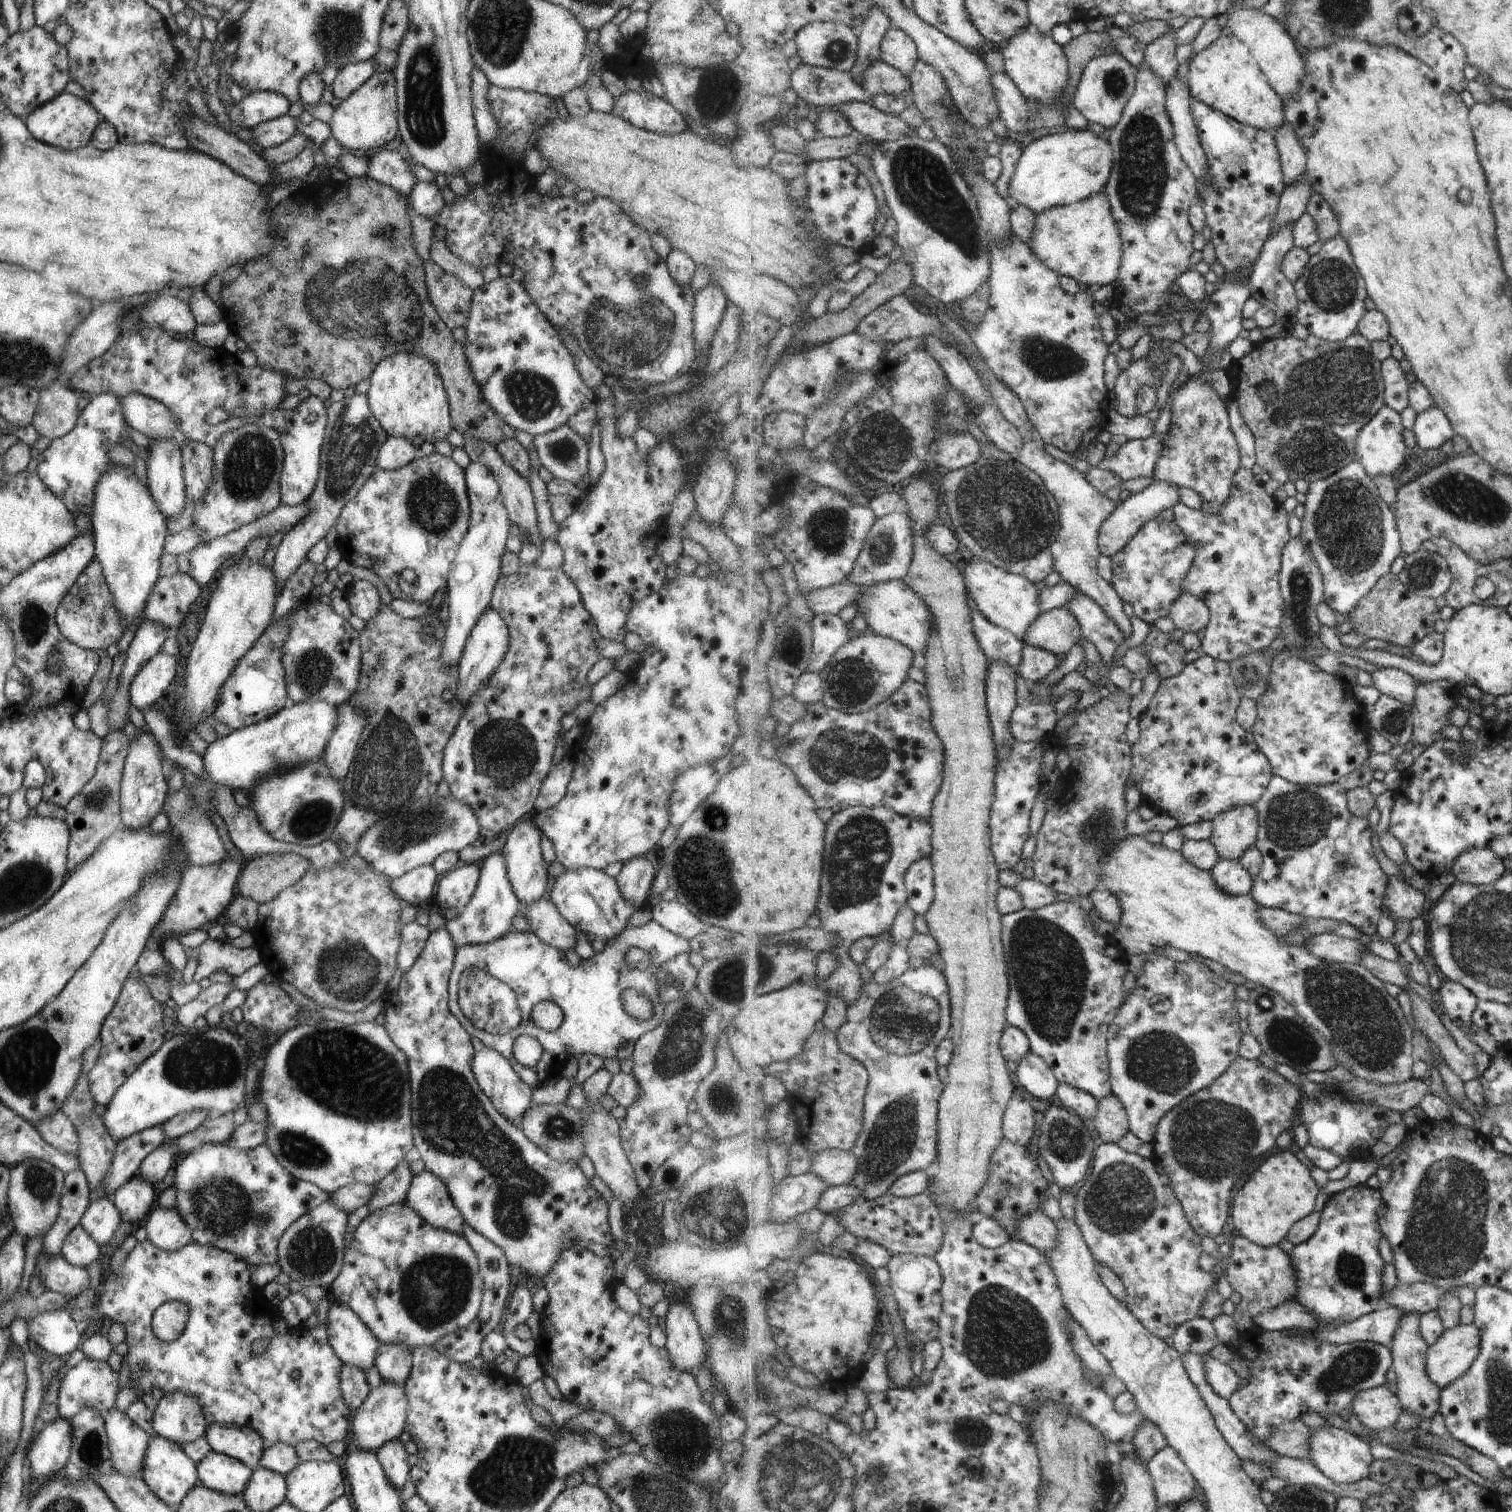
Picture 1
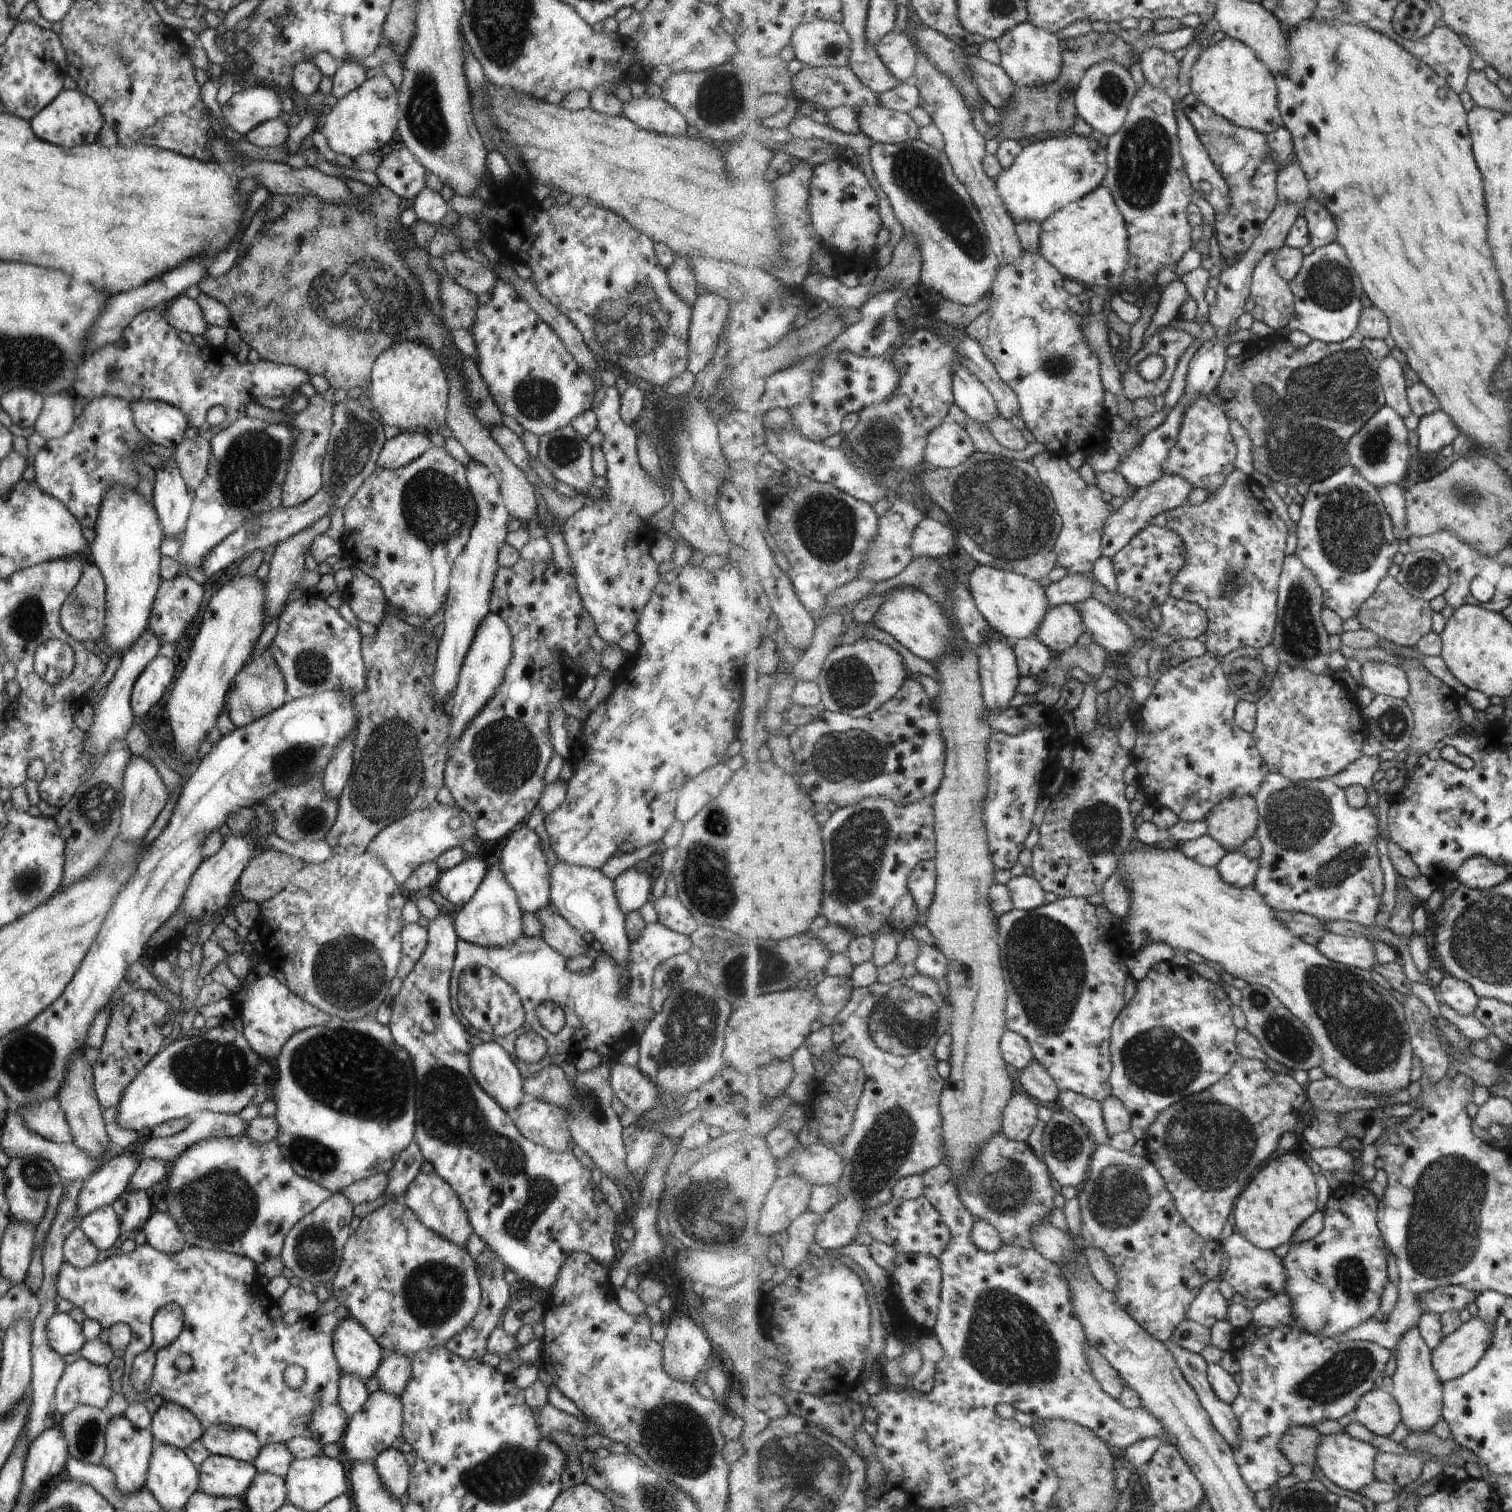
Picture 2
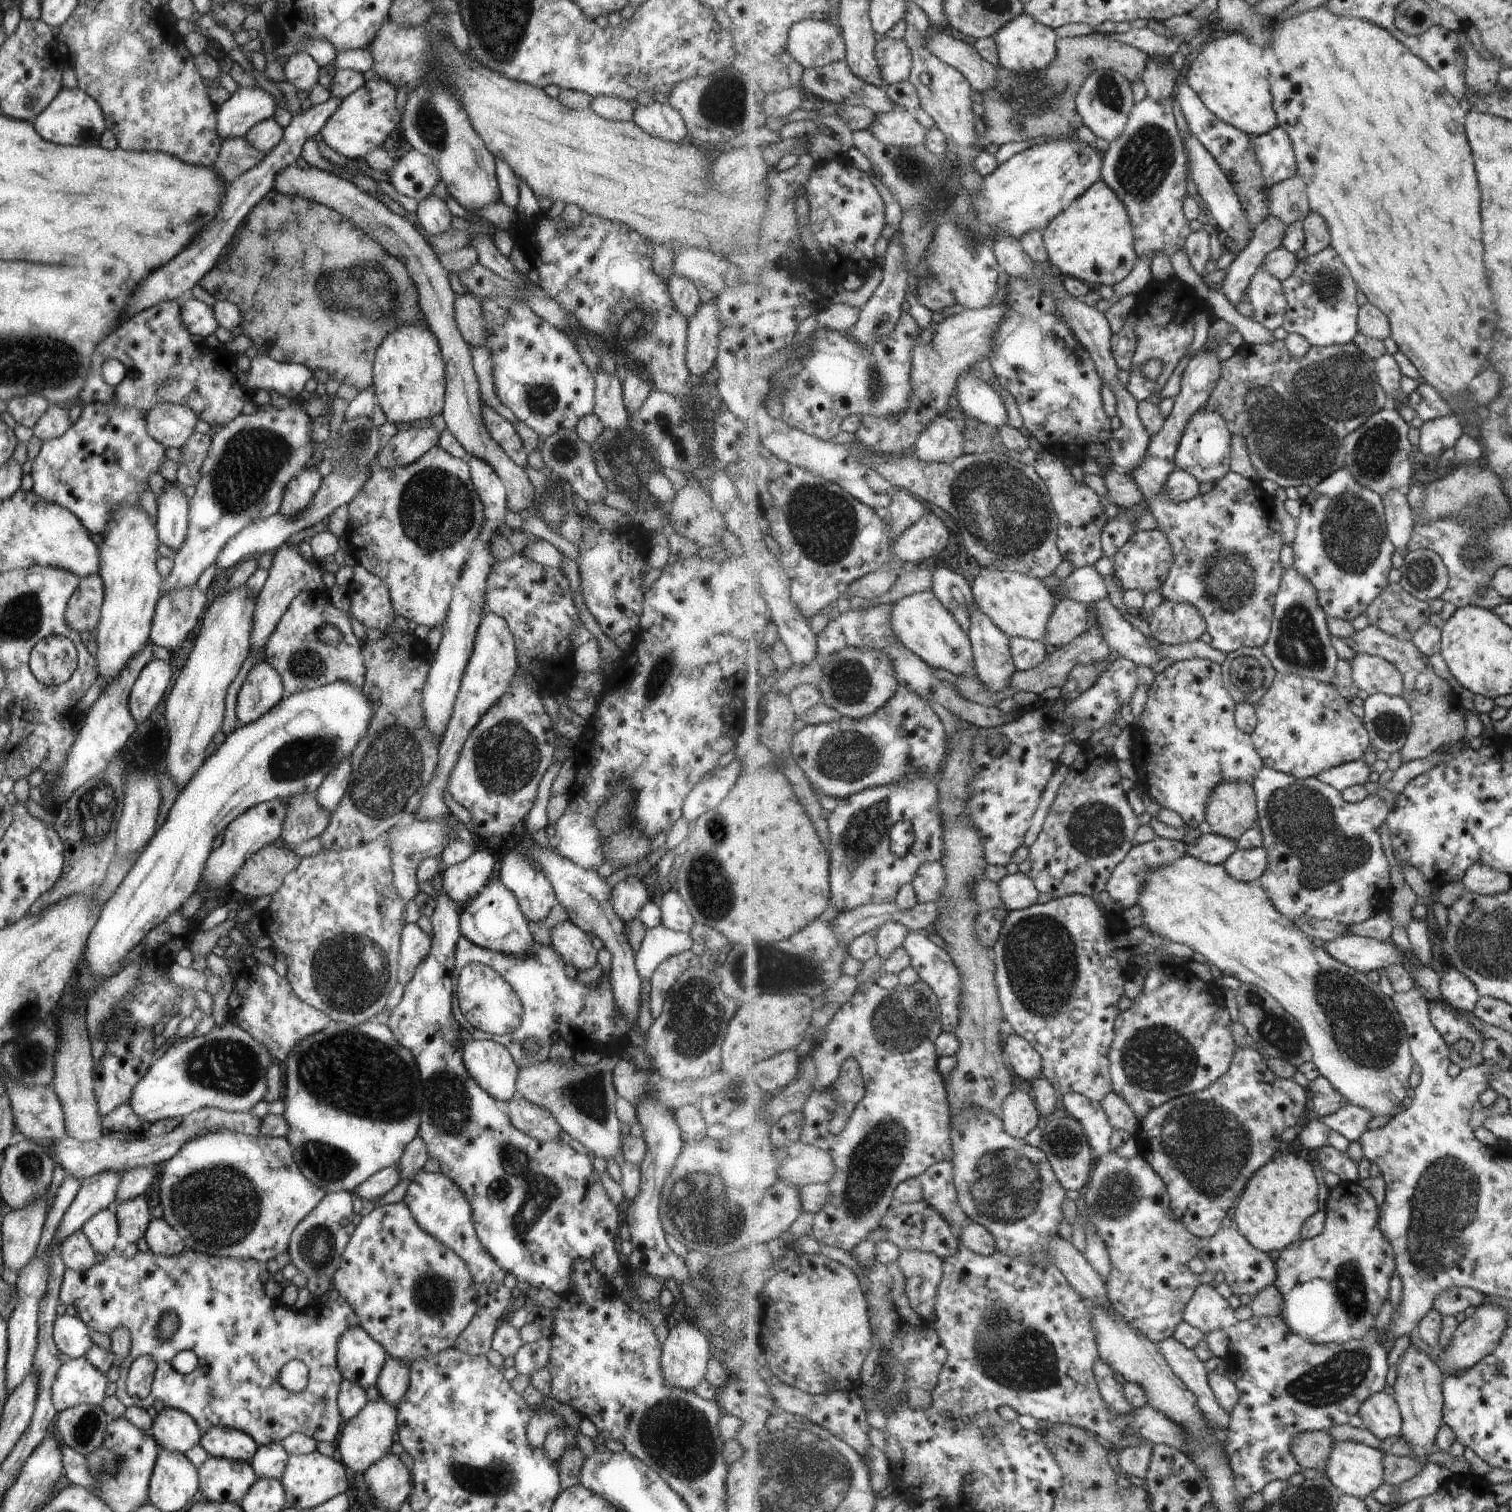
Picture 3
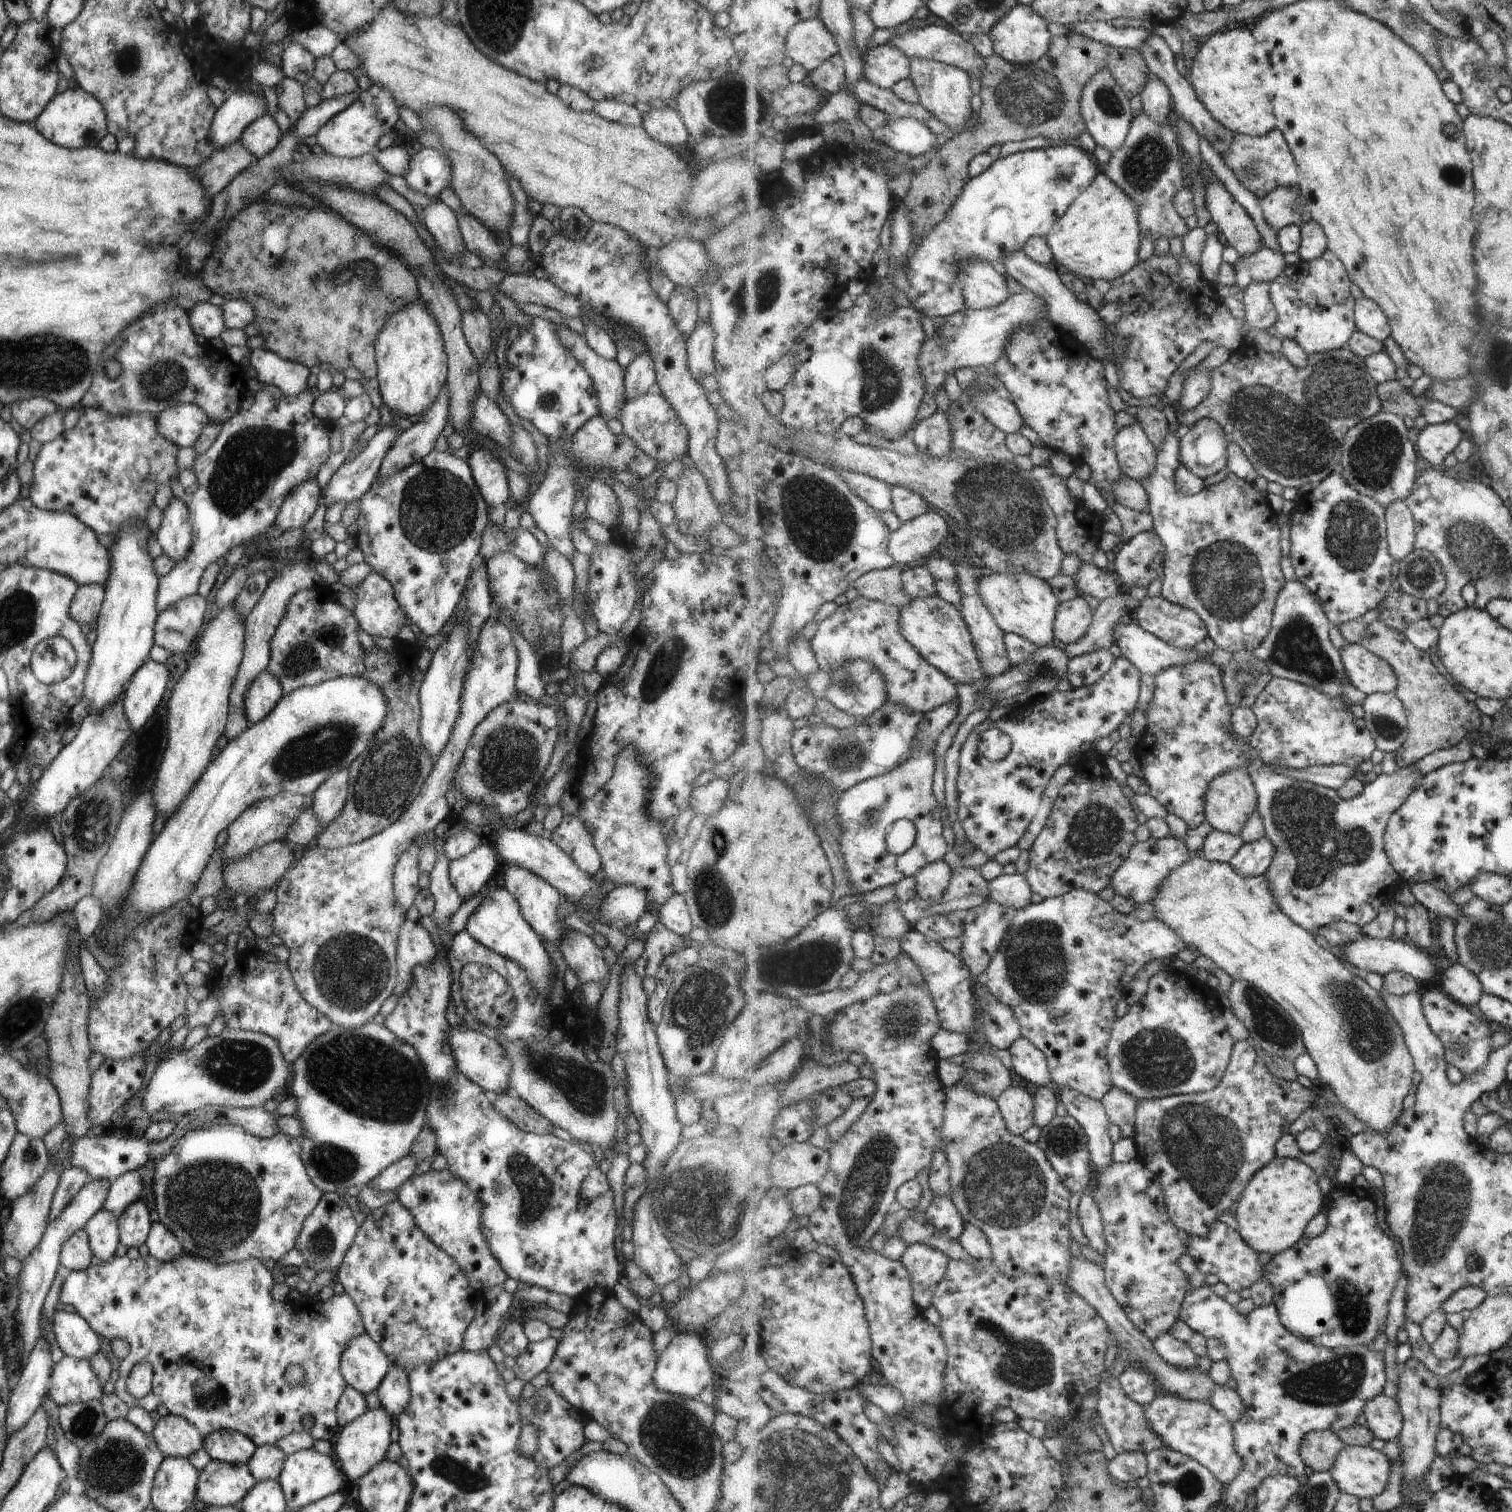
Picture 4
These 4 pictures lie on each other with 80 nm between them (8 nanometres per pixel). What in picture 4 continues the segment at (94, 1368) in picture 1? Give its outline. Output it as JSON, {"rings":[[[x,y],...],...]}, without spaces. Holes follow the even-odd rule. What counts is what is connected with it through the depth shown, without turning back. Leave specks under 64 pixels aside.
{"rings":[[[63,1357],[52,1366],[47,1394],[57,1406],[100,1400],[102,1384],[87,1359]]]}

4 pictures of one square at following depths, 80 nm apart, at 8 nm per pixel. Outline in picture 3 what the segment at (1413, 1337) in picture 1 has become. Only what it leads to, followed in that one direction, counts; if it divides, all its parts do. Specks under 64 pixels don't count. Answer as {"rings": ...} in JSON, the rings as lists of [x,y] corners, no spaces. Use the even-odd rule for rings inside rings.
{"rings":[[[1412,1344],[1405,1350],[1397,1364],[1396,1381],[1393,1384],[1395,1400],[1400,1404],[1403,1419],[1402,1434],[1413,1446],[1411,1454],[1424,1461],[1435,1452],[1435,1444],[1444,1423],[1444,1372],[1431,1358]]]}

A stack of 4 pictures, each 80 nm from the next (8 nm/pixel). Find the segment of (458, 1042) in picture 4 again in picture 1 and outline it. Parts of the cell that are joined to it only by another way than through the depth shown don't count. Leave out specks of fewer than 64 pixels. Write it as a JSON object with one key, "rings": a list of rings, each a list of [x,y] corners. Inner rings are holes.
{"rings":[[[483,1047],[472,1056],[471,1068],[474,1079],[484,1095],[489,1098],[493,1108],[507,1120],[519,1120],[524,1112],[530,1107],[530,1094],[532,1087],[525,1084],[517,1073],[511,1068],[508,1060],[503,1058],[497,1051]]]}

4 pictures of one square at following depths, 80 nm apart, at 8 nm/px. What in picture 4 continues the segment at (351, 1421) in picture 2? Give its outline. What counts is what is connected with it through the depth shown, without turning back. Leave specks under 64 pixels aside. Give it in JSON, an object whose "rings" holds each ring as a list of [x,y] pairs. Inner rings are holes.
{"rings":[[[381,1406],[374,1410],[365,1409],[360,1415],[352,1418],[339,1428],[337,1438],[333,1439],[333,1452],[339,1470],[346,1476],[348,1483],[355,1484],[357,1479],[372,1466],[384,1460],[385,1451],[389,1446],[389,1432],[393,1426],[392,1416]]]}

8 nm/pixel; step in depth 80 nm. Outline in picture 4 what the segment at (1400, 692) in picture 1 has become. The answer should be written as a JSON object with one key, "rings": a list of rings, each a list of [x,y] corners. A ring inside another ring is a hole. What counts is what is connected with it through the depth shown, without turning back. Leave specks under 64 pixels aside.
{"rings":[[[1347,642],[1340,653],[1350,682],[1365,694],[1391,694],[1398,689],[1395,669],[1364,646]]]}

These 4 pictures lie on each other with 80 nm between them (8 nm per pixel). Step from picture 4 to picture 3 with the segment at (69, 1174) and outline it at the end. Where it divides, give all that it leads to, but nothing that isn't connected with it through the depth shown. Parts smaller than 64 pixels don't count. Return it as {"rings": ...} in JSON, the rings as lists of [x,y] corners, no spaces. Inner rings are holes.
{"rings":[[[64,1177],[62,1181],[53,1200],[53,1204],[51,1204],[51,1210],[45,1216],[44,1225],[41,1234],[39,1234],[37,1250],[34,1252],[34,1258],[39,1258],[51,1243],[50,1241],[54,1235],[56,1226],[59,1224],[60,1218],[63,1216],[67,1206],[71,1204],[79,1185],[82,1183],[81,1179],[75,1179],[74,1177]]]}

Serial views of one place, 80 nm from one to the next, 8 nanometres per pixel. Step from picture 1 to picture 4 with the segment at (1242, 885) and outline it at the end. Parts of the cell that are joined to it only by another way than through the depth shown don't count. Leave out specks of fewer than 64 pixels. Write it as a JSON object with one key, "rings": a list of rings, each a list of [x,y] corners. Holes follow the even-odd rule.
{"rings":[[[1265,836],[1259,842],[1244,844],[1229,864],[1241,876],[1260,877],[1266,874],[1274,861],[1275,847]]]}

